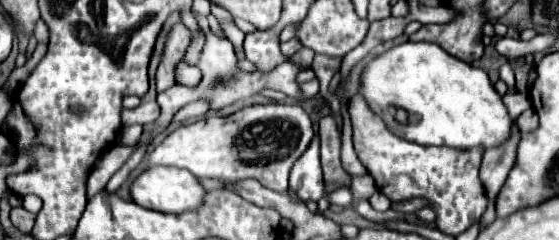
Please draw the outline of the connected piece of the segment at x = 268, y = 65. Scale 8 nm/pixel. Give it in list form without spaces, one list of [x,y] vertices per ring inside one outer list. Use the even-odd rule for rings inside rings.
[[[273,27],[269,31],[255,31],[245,37],[246,58],[257,64],[259,71],[271,71],[279,63],[285,63],[287,57],[279,51],[279,31],[281,27]]]

